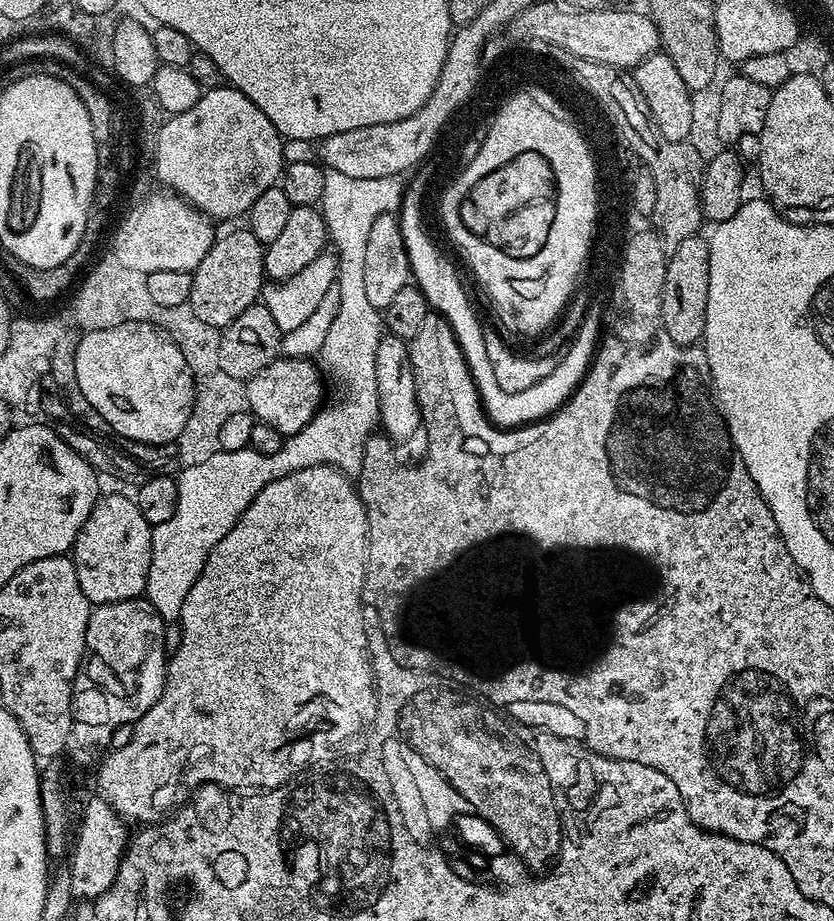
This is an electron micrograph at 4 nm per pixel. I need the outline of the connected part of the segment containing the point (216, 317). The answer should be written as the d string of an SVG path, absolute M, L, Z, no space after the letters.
M244 226L226 233L225 236L220 234L215 237L210 250L207 251L202 262L198 263L196 270L192 272L192 289L187 302L194 310L194 314L198 314L198 318L202 318L202 322L207 322L210 326L223 330L228 327L230 322L234 322L234 318L238 318L238 314L242 314L242 310L246 310L251 304L257 303L261 299L261 289L266 284L264 250L265 245L260 244L258 238L254 238L254 234Z

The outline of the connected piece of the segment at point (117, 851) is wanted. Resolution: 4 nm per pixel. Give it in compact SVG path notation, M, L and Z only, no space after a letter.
M96 794L84 808L80 816L80 829L74 832L74 847L71 849L72 861L67 861L70 872L70 890L77 901L97 901L114 882L120 869L120 859L130 843L125 821L117 816L115 810L106 803L103 796Z

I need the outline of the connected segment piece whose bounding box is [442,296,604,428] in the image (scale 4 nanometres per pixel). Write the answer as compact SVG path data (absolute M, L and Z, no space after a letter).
M469 296L465 298L464 304L460 304L460 312L445 312L442 316L452 328L455 340L462 350L463 358L469 370L471 370L472 380L475 383L476 392L480 396L480 402L485 410L487 419L497 427L513 428L521 427L528 423L536 423L537 420L553 414L575 392L575 388L583 380L591 365L598 344L598 339L596 340L598 328L602 326L604 318L601 304L598 303L598 300L591 301L572 346L562 362L560 362L560 365L546 378L542 378L540 382L536 382L530 388L516 393L504 392L498 385L497 379L495 379L493 367L486 353L485 329L483 324L480 324L474 308L475 305Z

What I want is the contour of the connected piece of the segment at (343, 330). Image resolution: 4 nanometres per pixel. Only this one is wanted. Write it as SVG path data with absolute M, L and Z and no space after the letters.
M328 170L324 177L326 186L318 207L324 213L328 238L337 260L334 286L338 290L338 314L334 314L326 342L322 342L318 364L327 375L329 372L336 379L341 400L329 408L328 405L321 407L315 418L302 430L287 437L274 454L255 452L250 446L242 450L219 451L210 454L206 462L185 468L176 476L178 510L174 510L168 521L153 527L150 574L144 587L144 596L166 622L179 621L182 602L186 602L190 586L194 586L198 574L202 574L210 550L230 534L246 506L258 498L263 488L278 478L286 478L286 474L323 464L337 468L349 478L359 477L366 442L380 423L374 358L382 335L382 312L370 306L366 277L362 273L366 271L366 241L370 238L370 229L382 213L395 213L403 205L406 184L399 175L350 178Z

